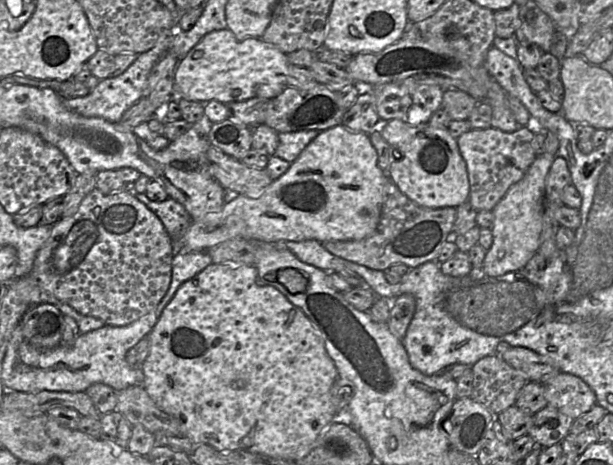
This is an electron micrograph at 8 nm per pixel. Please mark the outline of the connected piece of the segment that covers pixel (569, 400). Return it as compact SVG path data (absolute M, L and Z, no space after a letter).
M560 372L544 382L543 386L547 406L556 408L574 420L597 404L594 391L575 375Z

